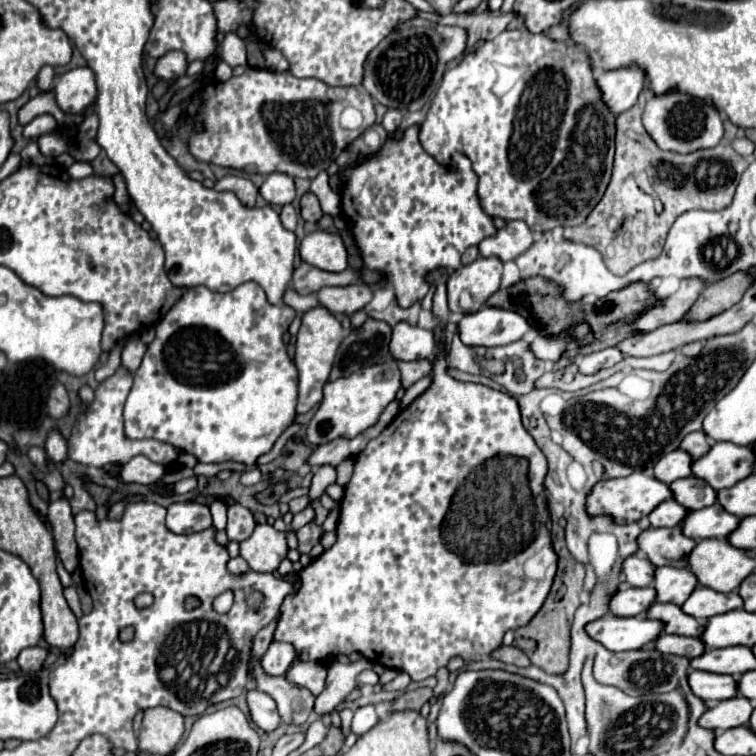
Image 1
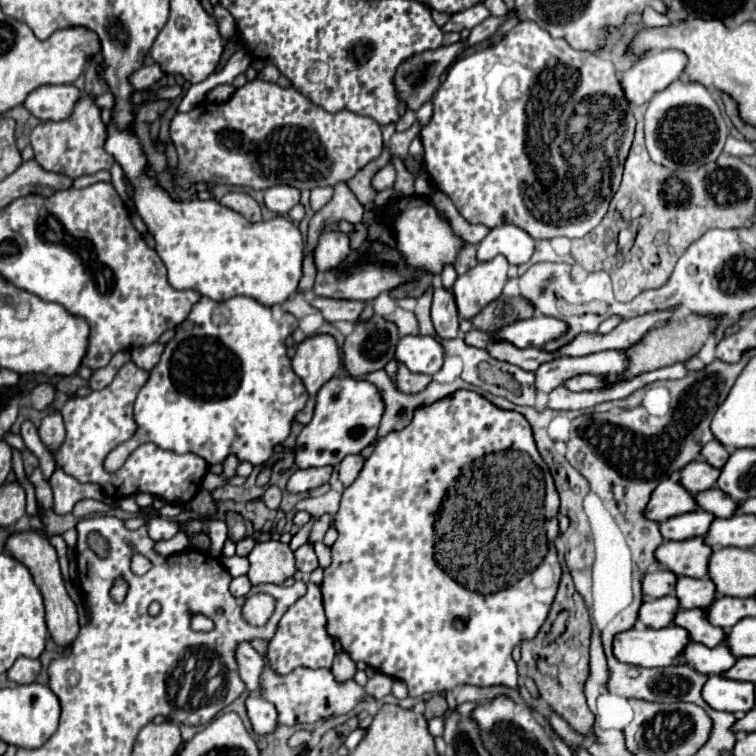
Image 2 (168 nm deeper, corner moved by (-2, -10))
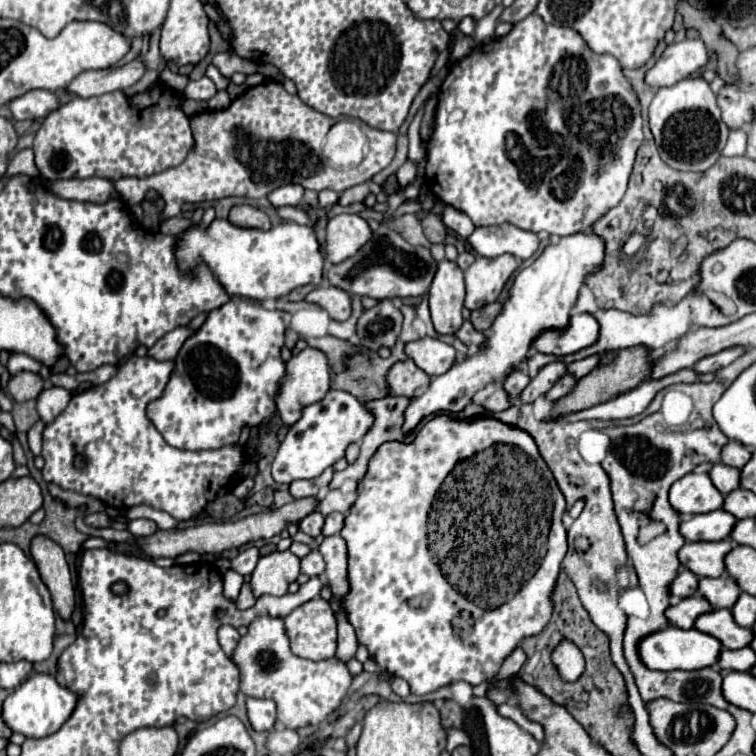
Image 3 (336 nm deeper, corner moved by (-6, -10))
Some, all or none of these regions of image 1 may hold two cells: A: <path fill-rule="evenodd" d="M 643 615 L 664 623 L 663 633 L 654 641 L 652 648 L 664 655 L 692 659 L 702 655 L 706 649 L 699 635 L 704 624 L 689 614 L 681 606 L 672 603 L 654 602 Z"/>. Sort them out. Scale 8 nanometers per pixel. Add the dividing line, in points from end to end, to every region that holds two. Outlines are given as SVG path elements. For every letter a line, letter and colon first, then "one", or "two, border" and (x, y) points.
A: two, border (663, 633), (681, 635), (698, 637)

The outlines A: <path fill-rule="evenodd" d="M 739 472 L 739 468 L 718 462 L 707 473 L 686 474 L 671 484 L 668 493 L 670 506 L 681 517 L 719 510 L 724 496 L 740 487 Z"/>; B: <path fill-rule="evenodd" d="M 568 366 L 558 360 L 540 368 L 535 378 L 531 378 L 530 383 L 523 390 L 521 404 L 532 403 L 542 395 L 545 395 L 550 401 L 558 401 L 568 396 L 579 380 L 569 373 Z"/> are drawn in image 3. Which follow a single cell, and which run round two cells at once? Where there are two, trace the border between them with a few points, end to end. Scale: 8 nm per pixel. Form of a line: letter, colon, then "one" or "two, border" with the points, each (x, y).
A: two, border (707, 473), (711, 483), (723, 496)
B: two, border (569, 373), (566, 373), (545, 395)

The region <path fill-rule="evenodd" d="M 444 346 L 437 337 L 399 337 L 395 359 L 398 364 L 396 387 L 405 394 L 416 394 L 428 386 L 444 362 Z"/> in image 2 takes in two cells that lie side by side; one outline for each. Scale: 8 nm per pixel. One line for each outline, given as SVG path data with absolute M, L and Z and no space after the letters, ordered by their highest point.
M420 335L399 337L395 359L408 367L410 372L430 377L442 368L444 346L437 337Z
M399 362L398 371L396 372L396 387L400 392L416 394L426 389L431 380L430 375L410 372L405 364Z

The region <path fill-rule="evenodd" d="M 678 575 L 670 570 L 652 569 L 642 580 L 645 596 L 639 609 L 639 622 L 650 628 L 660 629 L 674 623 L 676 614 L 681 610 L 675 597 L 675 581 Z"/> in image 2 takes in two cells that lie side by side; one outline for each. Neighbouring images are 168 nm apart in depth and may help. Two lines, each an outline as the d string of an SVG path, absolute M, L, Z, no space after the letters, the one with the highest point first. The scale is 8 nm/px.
M652 569L642 580L642 591L645 598L656 599L668 595L675 595L675 581L678 575L670 570L658 571Z
M675 595L662 598L644 598L639 609L639 622L650 628L660 629L674 623L676 614L680 611L679 601Z

